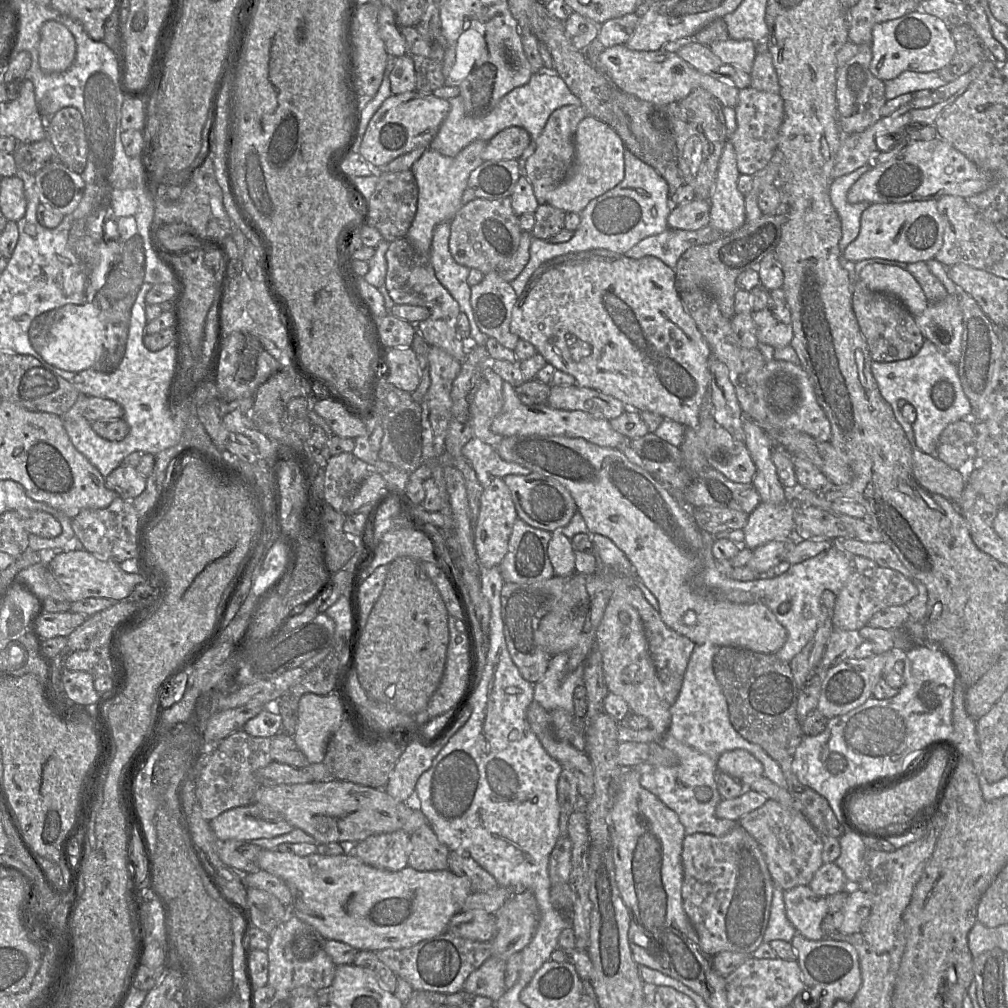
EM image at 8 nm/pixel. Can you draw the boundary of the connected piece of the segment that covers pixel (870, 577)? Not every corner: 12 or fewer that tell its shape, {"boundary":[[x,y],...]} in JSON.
{"boundary":[[855,570],[836,595],[834,629],[859,631],[906,605],[916,586],[896,570]]}

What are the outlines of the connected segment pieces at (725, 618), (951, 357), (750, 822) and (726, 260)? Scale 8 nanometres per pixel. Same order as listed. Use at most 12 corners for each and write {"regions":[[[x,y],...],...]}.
{"regions":[[[503,437],[503,460],[570,492],[624,552],[670,629],[774,654],[766,605],[695,590],[691,510],[621,450]],[[958,298],[929,303],[914,319],[923,337],[957,364],[963,333]],[[767,799],[738,825],[775,886],[808,885],[823,837],[798,808]],[[788,204],[709,244],[674,268],[678,291],[704,289],[724,317],[736,279],[773,254]]]}

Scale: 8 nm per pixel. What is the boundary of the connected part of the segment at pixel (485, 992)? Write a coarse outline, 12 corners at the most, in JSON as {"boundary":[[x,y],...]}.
{"boundary":[[491,956],[463,991],[497,1001],[505,992],[505,960]]}

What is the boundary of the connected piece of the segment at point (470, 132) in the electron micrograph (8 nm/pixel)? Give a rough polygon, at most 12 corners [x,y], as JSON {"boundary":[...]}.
{"boundary":[[550,71],[506,94],[489,113],[461,95],[429,148],[455,157],[511,126],[538,140],[554,110],[582,105]]}

